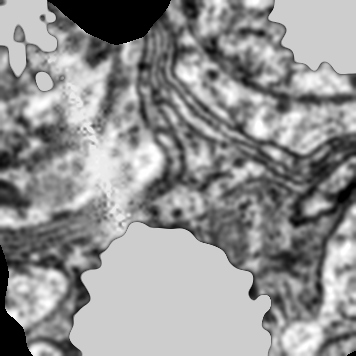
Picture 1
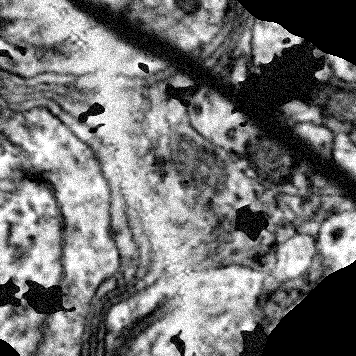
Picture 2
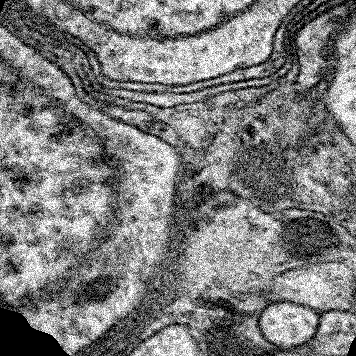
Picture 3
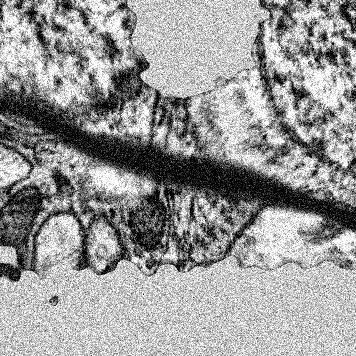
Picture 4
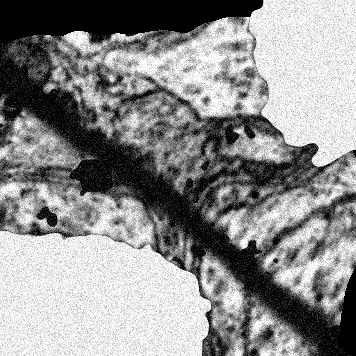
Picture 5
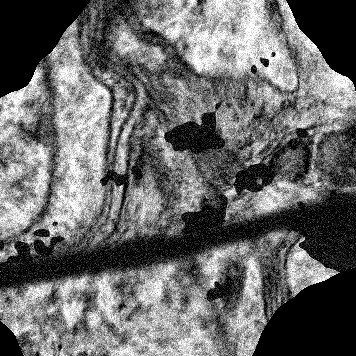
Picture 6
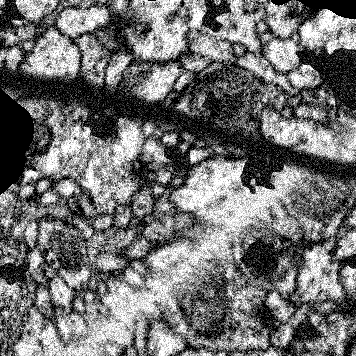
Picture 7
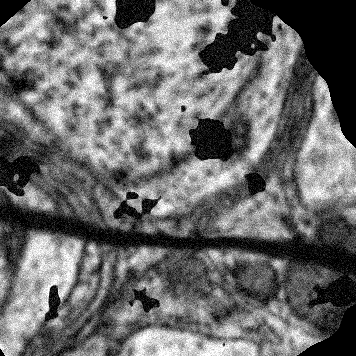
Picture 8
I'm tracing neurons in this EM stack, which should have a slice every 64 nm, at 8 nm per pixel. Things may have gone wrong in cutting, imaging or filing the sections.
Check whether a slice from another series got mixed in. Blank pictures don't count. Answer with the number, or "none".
7

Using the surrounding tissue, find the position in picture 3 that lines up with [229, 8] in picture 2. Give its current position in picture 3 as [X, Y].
[113, 324]

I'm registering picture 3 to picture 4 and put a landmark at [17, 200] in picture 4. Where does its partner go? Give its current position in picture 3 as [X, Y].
[222, 350]

